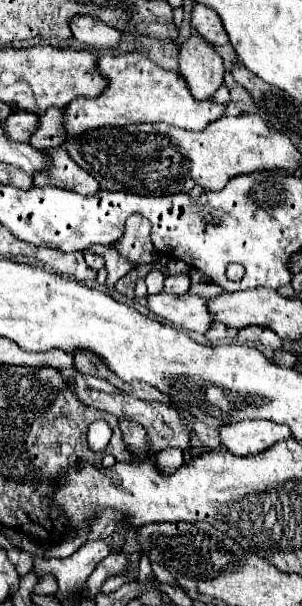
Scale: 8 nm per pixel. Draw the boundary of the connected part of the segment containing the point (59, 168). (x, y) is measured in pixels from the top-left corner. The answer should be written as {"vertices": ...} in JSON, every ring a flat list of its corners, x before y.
{"vertices":[[56,147,56,149,48,149,48,153,52,155,54,167,50,171,42,171,38,175,34,175,34,185,36,187,46,187,46,185,54,185,58,189,70,189,74,193,82,193,86,197,94,195,100,191,98,181,94,181,94,177,90,177,84,169,80,169,66,153,64,147]]}

